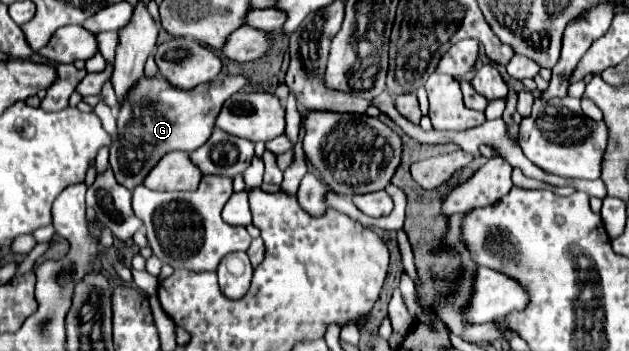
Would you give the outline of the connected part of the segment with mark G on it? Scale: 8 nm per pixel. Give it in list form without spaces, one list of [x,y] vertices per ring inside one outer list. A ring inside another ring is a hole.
[[[143,76],[131,90],[129,96],[119,104],[117,114],[117,138],[111,144],[109,164],[119,182],[125,188],[135,188],[143,184],[145,170],[149,170],[165,156],[167,152],[181,150],[193,152],[205,144],[215,130],[215,118],[221,112],[221,104],[235,92],[239,92],[249,80],[243,76],[227,76],[225,80],[207,82],[193,90],[181,90],[169,84],[161,76],[147,78]]]

